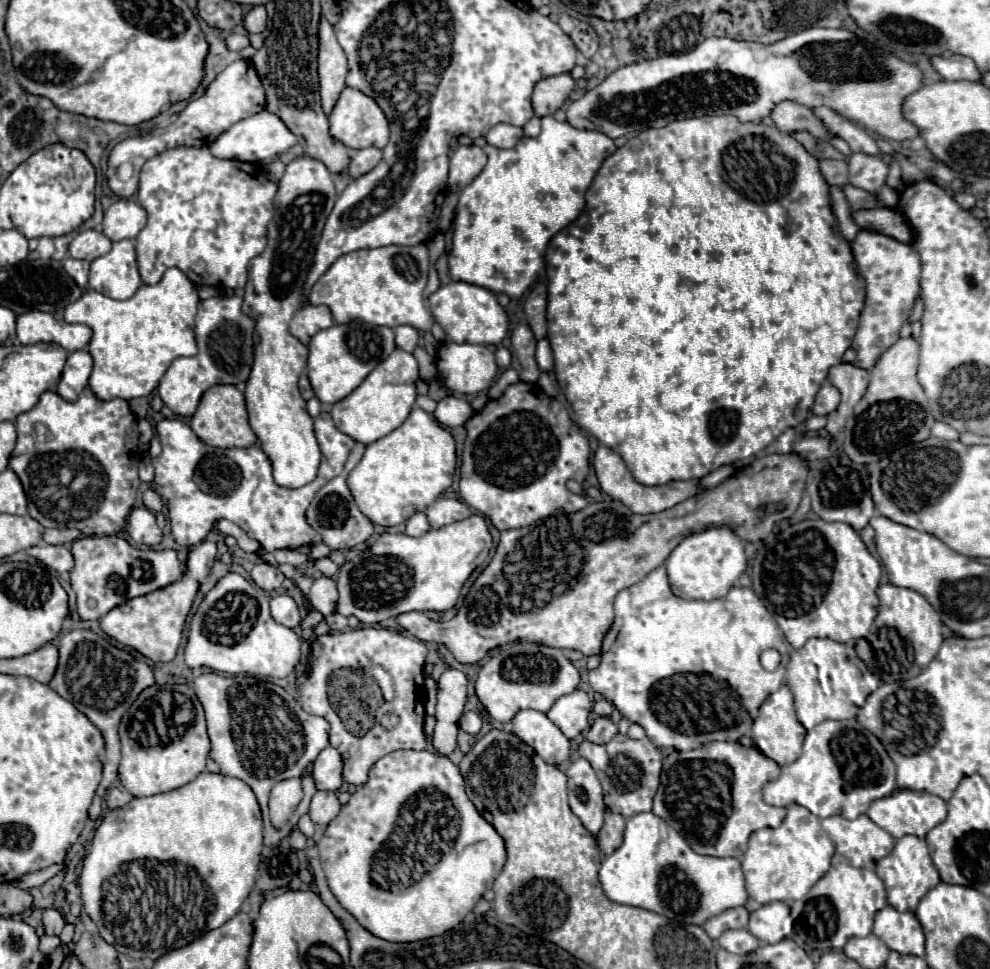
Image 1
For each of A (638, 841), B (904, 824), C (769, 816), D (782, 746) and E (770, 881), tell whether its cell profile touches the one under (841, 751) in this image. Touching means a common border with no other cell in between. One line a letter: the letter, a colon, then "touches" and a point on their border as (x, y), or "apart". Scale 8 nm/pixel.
A: apart
B: touches (881, 797)
C: touches (776, 806)
D: touches (790, 763)
E: touches (806, 808)

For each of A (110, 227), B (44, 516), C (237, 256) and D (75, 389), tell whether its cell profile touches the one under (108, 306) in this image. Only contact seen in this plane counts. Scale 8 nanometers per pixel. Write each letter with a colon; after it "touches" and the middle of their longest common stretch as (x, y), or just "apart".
A: apart
B: touches (103, 399)
C: touches (180, 271)
D: touches (92, 366)

